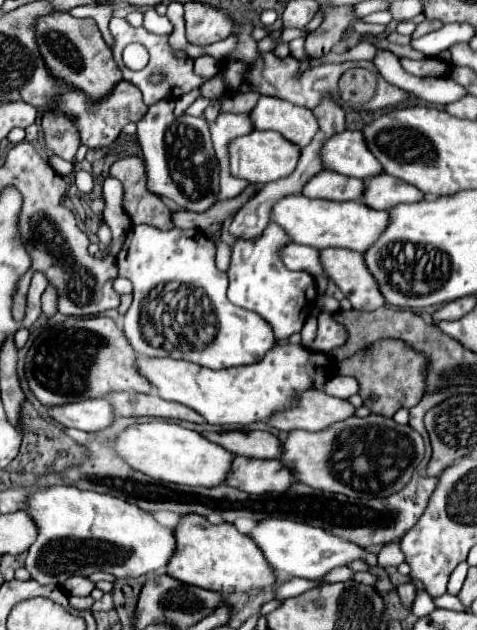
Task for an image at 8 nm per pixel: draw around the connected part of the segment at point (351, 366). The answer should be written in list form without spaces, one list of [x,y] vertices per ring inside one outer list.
[[[382,339],[376,341],[372,347],[358,351],[354,357],[340,361],[338,373],[354,375],[358,379],[364,405],[370,407],[372,413],[392,417],[400,407],[410,409],[418,405],[426,391],[428,367],[428,359],[420,351],[412,349],[408,343],[400,339]]]

